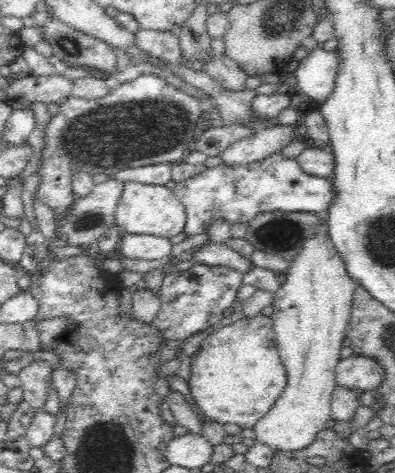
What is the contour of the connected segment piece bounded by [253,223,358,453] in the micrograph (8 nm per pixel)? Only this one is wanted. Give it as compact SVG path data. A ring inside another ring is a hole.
M327 224L317 228L319 228L317 234L304 242L303 250L282 273L281 287L273 297L273 309L268 312L273 321L278 354L286 369L286 388L268 414L258 420L253 430L256 434L255 442L268 446L274 453L304 451L306 446L310 446L316 440L318 432L322 432L330 425L331 398L336 388L335 368L341 360L340 350L342 350L342 341L346 338L346 328L350 324L352 298L358 288L356 282L348 276L344 262L332 245Z

